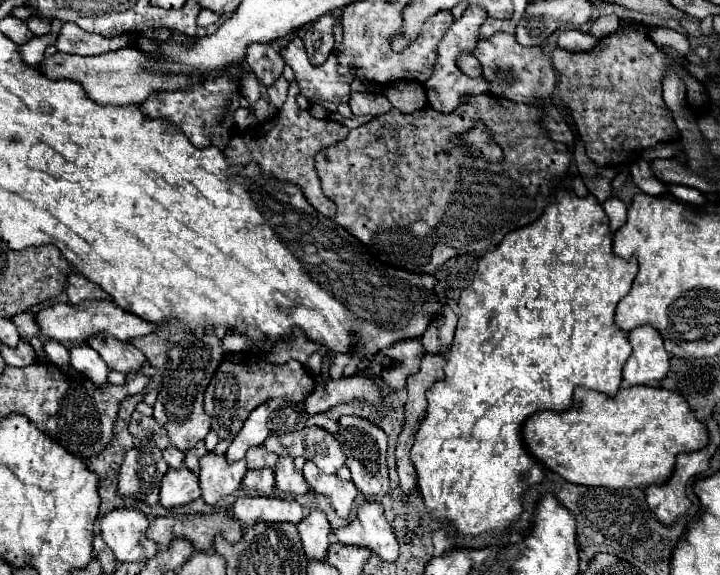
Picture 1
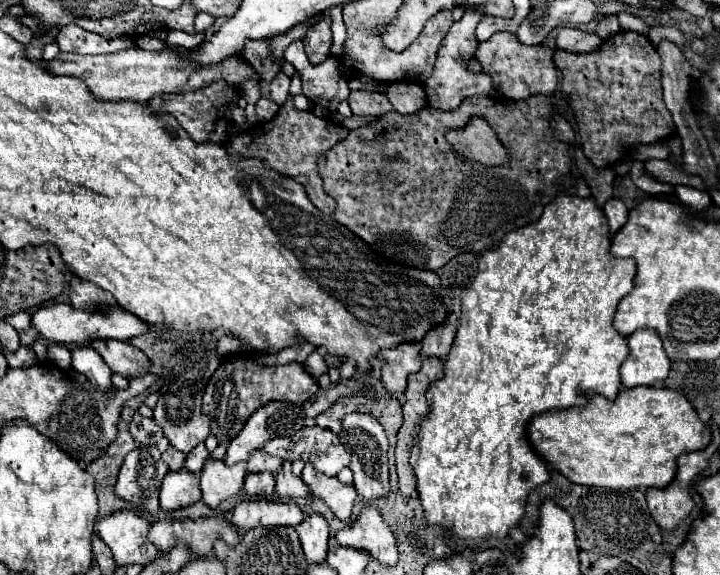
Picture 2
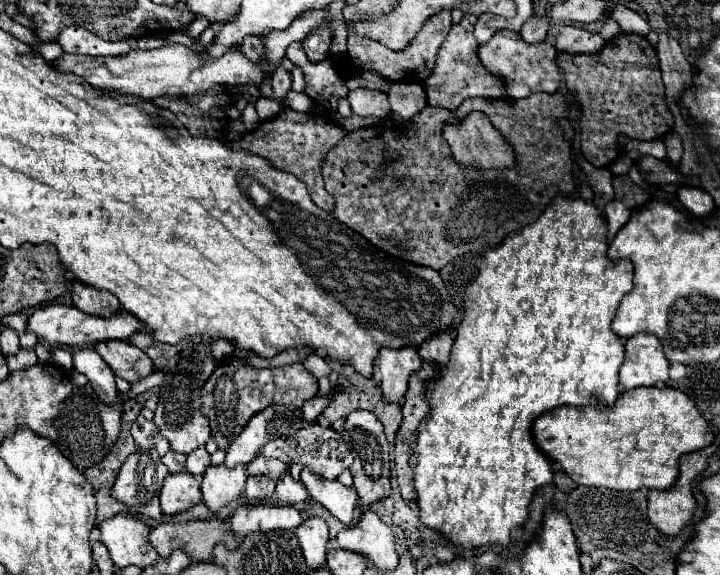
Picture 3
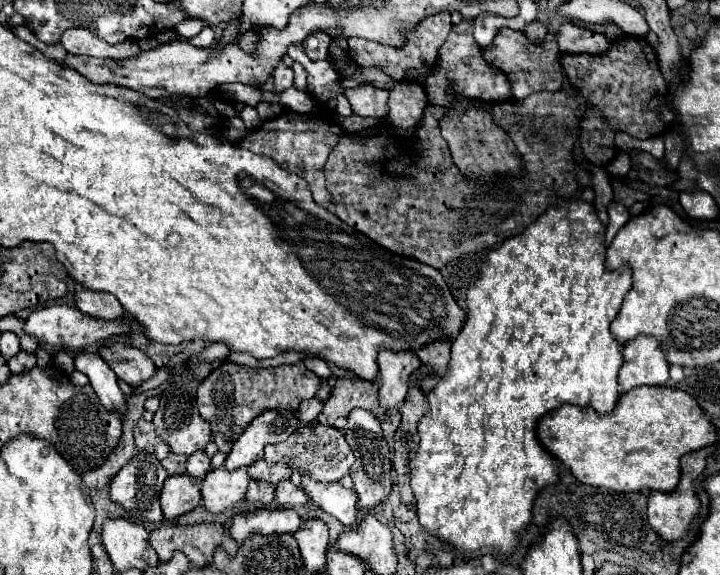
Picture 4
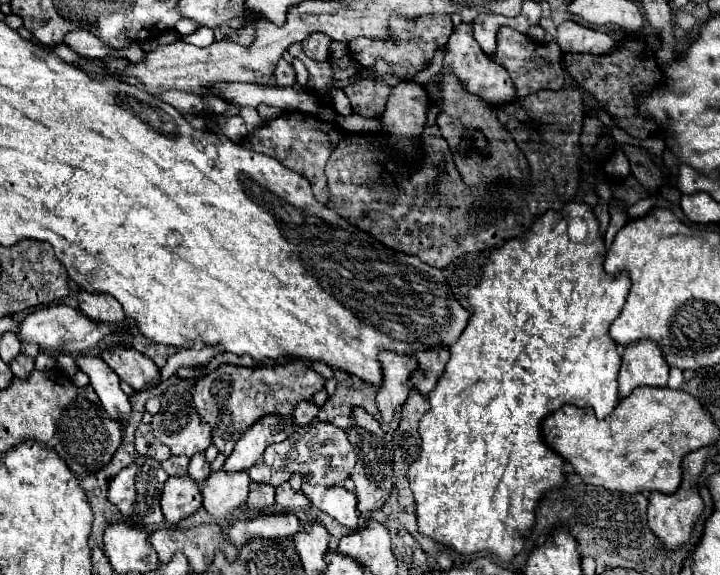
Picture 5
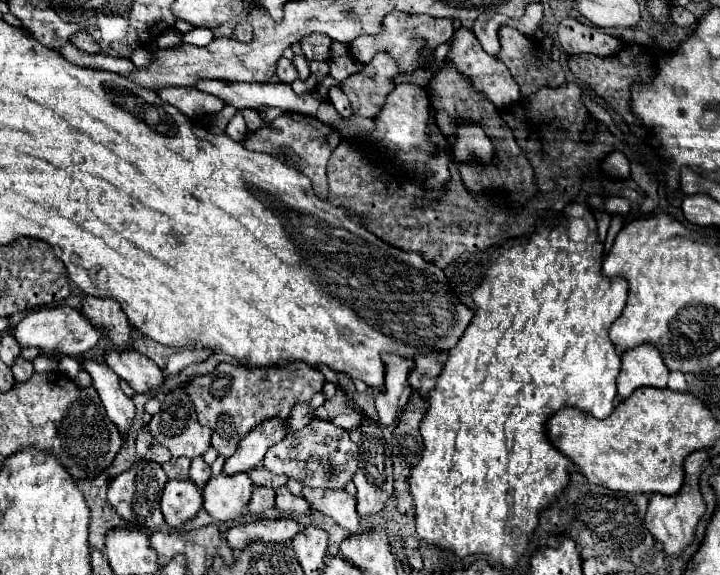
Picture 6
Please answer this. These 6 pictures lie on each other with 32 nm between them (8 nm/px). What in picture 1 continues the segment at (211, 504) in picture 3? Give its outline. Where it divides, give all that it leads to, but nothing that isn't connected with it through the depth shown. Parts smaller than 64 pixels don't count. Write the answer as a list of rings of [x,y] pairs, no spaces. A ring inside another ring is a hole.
[[[206,454],[200,460],[200,488],[206,504],[216,506],[218,500],[234,494],[242,486],[242,478],[246,474],[246,460],[228,464],[224,456]]]

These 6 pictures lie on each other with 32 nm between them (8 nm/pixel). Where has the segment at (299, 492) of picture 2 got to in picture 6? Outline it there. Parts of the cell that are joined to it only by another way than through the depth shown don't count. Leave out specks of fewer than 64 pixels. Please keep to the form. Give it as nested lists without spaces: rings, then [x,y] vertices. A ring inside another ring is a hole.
[[[286,486],[276,490],[276,510],[282,516],[310,516],[310,506],[302,496],[292,496]]]

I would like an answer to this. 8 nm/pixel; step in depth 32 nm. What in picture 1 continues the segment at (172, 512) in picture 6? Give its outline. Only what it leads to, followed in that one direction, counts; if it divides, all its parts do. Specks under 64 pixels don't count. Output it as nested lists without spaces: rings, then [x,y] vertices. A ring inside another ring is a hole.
[[[170,468],[166,472],[160,488],[160,504],[164,508],[182,506],[198,498],[200,498],[200,486],[196,472],[188,472],[188,468],[180,468],[180,470]]]

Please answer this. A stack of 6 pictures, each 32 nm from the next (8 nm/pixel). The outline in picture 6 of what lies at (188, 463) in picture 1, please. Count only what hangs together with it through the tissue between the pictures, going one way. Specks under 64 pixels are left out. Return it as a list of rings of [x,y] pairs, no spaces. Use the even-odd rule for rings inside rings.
[[[202,458],[192,460],[192,466],[190,466],[190,480],[192,480],[198,488],[204,488],[206,480],[210,480],[210,466],[204,464]]]

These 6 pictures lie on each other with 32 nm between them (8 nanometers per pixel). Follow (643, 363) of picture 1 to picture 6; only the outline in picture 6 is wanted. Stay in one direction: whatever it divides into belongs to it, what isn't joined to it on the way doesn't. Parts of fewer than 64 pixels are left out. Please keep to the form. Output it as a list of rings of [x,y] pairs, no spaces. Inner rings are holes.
[[[642,344],[622,354],[622,368],[618,374],[618,398],[626,400],[636,388],[652,386],[666,388],[668,368],[660,352],[652,344]]]

